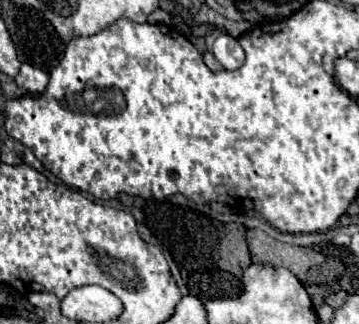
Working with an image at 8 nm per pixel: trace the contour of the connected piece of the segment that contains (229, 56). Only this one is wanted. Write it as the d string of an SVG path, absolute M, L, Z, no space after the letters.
M221 34L215 40L211 52L225 70L235 70L245 62L245 52L243 52L241 44L229 34Z

